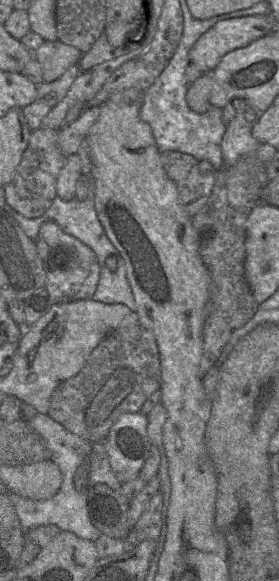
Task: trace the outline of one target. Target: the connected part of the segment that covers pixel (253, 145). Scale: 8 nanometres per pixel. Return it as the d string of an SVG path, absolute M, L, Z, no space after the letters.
M243 99L231 100L237 113L226 125L221 141L221 154L225 166L232 166L241 157L256 150L261 143L253 137L252 128L259 115Z

